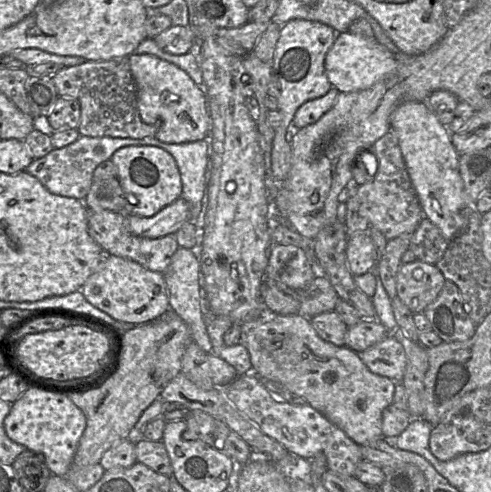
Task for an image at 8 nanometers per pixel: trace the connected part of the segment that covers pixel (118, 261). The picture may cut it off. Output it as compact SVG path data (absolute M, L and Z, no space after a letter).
M104 254L98 268L81 288L86 300L113 319L142 325L153 321L170 309L169 292L164 274L146 269L139 263Z

